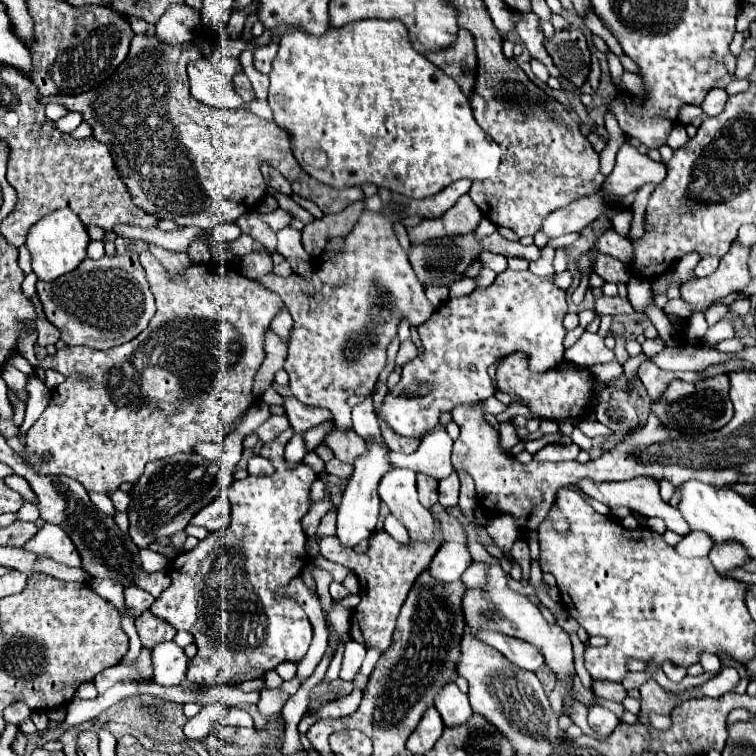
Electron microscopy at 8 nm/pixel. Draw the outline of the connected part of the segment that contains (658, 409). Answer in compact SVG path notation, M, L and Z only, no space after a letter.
M718 373L710 379L696 381L696 383L686 383L680 379L674 379L662 397L650 405L650 413L654 413L660 423L668 429L676 429L678 433L708 433L708 431L718 431L722 429L730 419L732 419L732 401L728 397L730 381L728 375Z

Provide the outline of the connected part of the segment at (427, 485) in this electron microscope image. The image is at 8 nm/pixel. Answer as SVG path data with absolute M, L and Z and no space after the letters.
M416 475L416 489L418 489L418 499L426 509L438 503L438 481L436 479L428 479L428 475Z

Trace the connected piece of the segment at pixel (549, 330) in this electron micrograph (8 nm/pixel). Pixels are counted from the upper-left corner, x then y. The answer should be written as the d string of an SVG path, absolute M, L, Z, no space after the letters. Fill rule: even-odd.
M506 269L496 277L490 287L476 287L472 293L448 299L442 303L434 315L418 327L420 341L424 345L424 355L412 359L402 367L402 379L398 385L386 395L380 415L386 423L400 435L422 439L430 431L440 425L440 415L444 411L452 411L452 407L462 403L476 403L490 397L490 375L488 367L498 359L522 351L528 357L528 369L532 373L548 371L556 367L556 363L564 355L564 335L562 319L566 315L566 293L554 285L550 277L538 277L530 271L510 271Z

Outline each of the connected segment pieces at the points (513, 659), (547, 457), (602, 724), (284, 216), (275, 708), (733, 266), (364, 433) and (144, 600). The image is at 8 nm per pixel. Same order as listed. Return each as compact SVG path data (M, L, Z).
M480 631L476 635L486 645L500 651L510 663L514 663L514 665L518 665L522 669L536 671L536 669L540 669L544 665L538 651L534 647L528 647L526 643L518 643L518 639L512 639L508 635L500 635L500 633L492 633L492 631Z
M554 443L554 445L542 447L534 455L534 459L536 461L572 461L572 459L576 459L578 453L580 453L580 447L576 443L568 443L568 445Z
M594 705L588 709L588 725L602 737L608 737L616 729L618 723L620 723L618 717L606 707Z
M281 208L266 215L260 214L259 217L266 222L275 233L287 227L291 220L291 215Z
M298 677L284 681L277 689L264 688L261 691L260 701L257 703L258 710L262 716L271 716L281 712L286 701L294 695L301 684Z
M736 239L732 241L730 251L720 259L720 267L710 277L690 279L680 287L680 291L682 299L688 301L694 311L706 311L714 301L730 295L734 289L740 289L748 283L748 247L744 247Z
M366 397L360 405L356 405L352 409L352 427L360 437L364 437L364 440L378 441L382 447L388 449L382 439L380 427L378 427L378 419L374 415L370 397Z
M126 587L124 589L124 597L126 604L126 615L136 621L152 603L154 603L154 597L148 595L148 591L142 591L138 587Z

